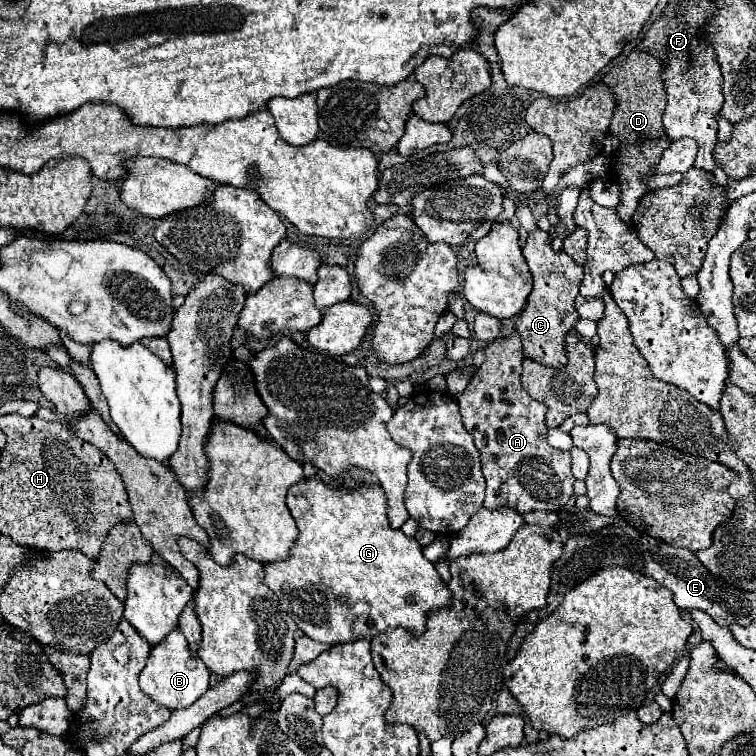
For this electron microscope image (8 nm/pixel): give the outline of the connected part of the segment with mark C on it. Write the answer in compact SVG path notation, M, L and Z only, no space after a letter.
M536 230L528 236L524 246L524 258L530 266L530 274L534 278L534 290L528 298L524 312L516 318L516 332L520 332L524 354L528 358L536 358L546 366L562 366L566 360L564 352L564 336L578 322L578 314L574 310L574 298L579 294L579 286L584 278L584 268L566 252L554 252L548 244L548 234Z

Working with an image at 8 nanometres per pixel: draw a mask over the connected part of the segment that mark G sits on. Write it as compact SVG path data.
M308 476L288 488L286 506L300 530L286 560L264 564L264 584L278 596L282 610L312 640L340 644L374 638L388 626L404 626L420 636L426 630L426 614L450 604L452 592L440 580L432 562L422 556L416 538L392 530L386 518L384 490L376 484L356 488L332 488L318 476Z

